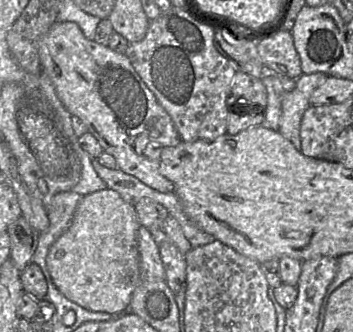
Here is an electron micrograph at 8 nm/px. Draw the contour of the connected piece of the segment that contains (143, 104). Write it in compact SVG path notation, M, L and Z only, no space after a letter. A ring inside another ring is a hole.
M70 21L55 22L39 39L38 52L42 66L42 73L44 73L51 81L59 99L61 100L65 108L72 115L81 118L81 120L87 125L88 132L95 136L96 139L99 141L103 151L112 155L116 159L117 169L120 169L123 172L136 177L142 183L158 192L174 192L173 183L160 174L158 170L158 160L160 158L160 153L164 148L178 145L181 139L170 115L158 103L155 95L149 90L144 81L135 71L134 67L132 66L129 58L125 55L125 53L115 52L101 43L88 39L80 29L79 25L75 22Z

